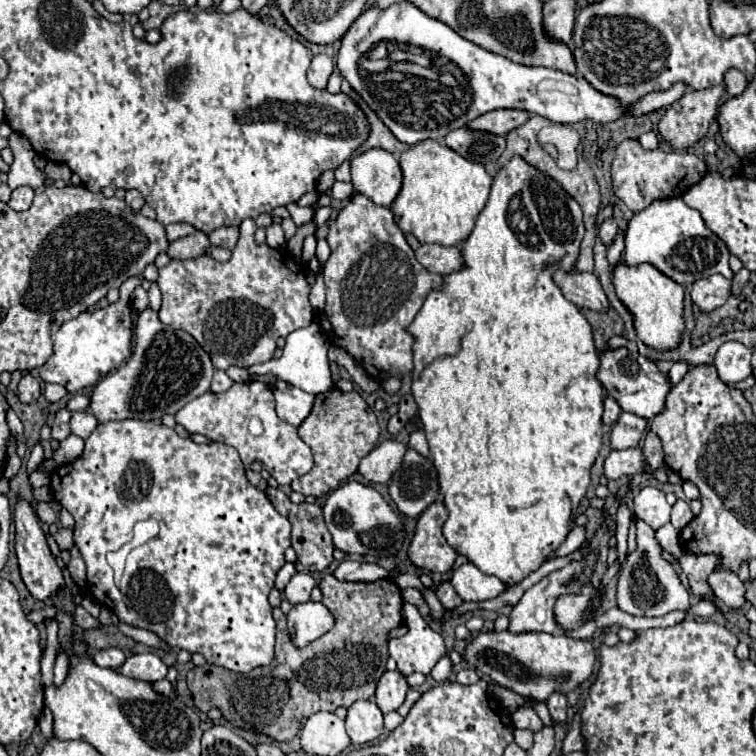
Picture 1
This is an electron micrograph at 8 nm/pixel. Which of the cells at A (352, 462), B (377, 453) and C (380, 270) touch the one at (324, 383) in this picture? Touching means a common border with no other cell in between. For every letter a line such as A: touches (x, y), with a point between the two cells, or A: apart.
A: touches (324, 391)
B: apart
C: touches (323, 331)

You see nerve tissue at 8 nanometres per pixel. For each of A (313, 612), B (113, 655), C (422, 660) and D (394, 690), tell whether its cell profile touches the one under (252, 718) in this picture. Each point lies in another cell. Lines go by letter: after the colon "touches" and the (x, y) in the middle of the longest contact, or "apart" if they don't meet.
A: touches (317, 637)
B: apart
C: touches (401, 613)
D: touches (376, 684)

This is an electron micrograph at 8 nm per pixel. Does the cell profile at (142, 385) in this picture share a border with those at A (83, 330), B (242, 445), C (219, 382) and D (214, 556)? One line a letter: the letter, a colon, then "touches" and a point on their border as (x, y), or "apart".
A: touches (121, 363)
B: touches (190, 401)
C: touches (211, 379)
D: touches (130, 418)

